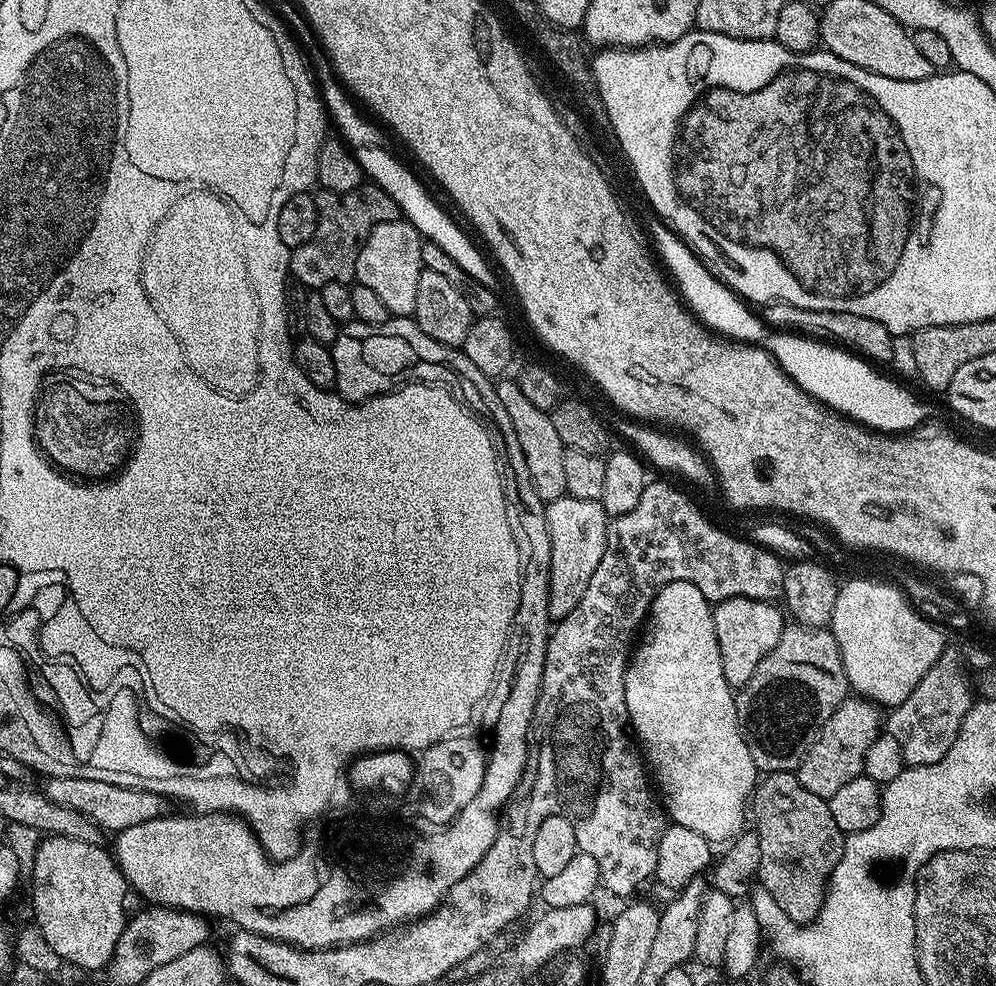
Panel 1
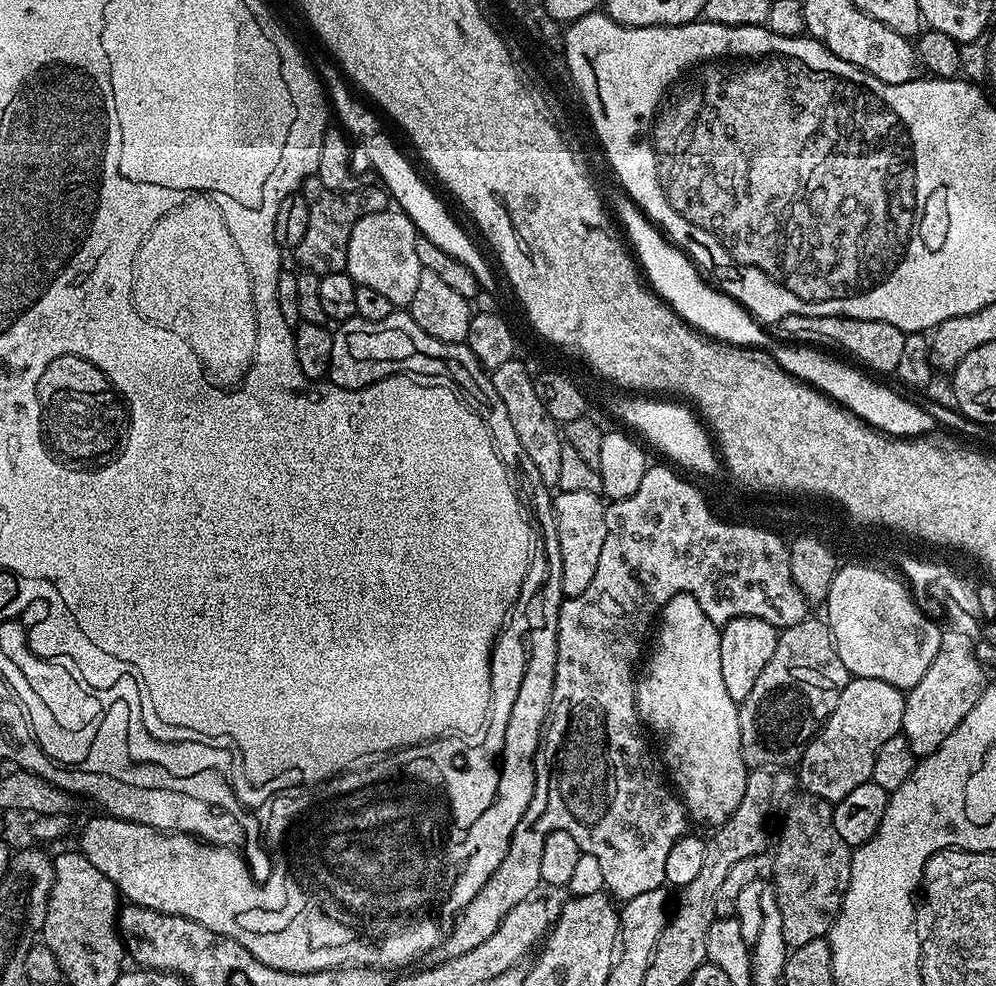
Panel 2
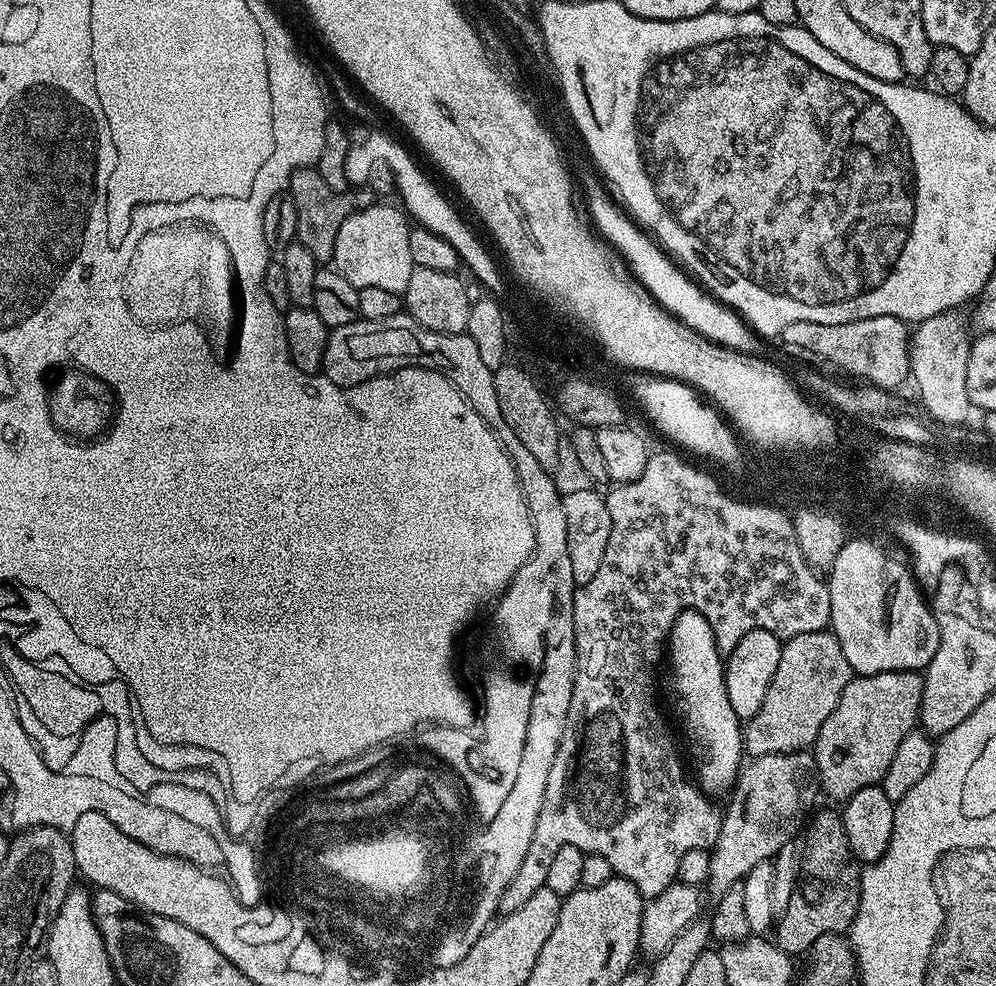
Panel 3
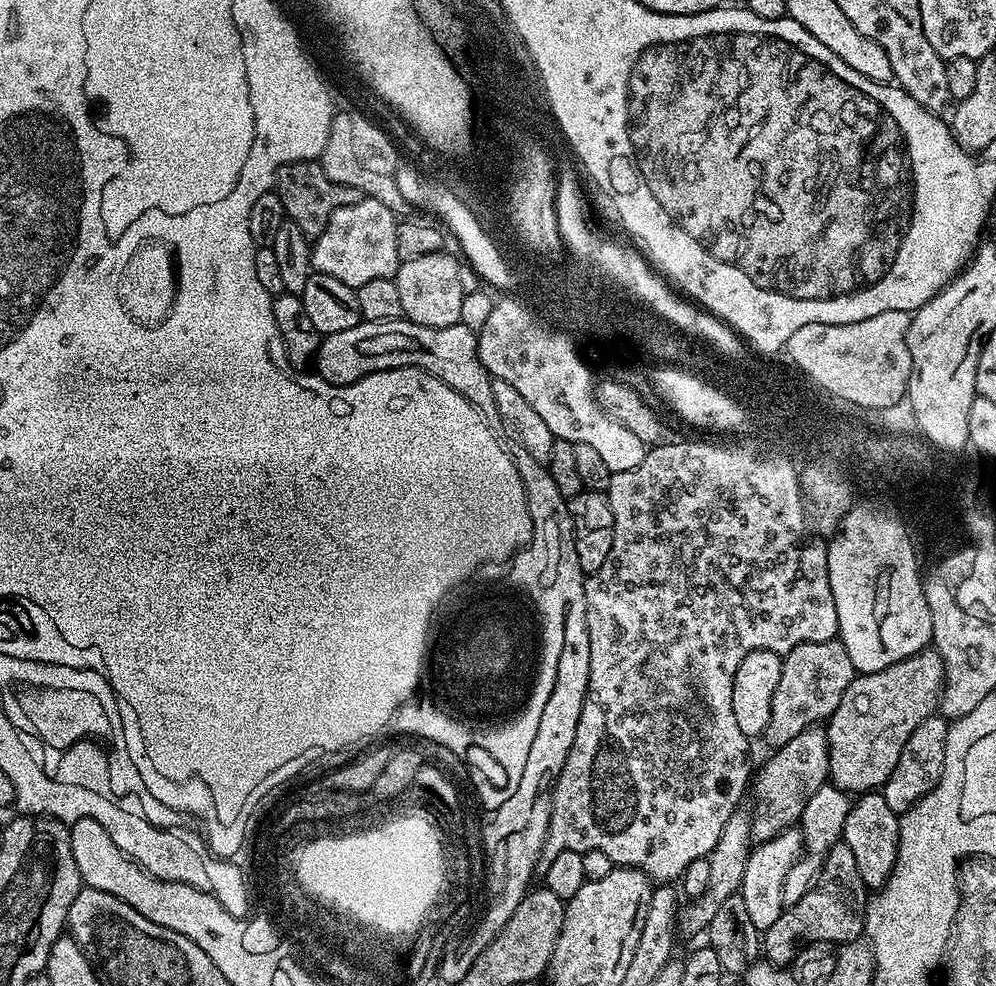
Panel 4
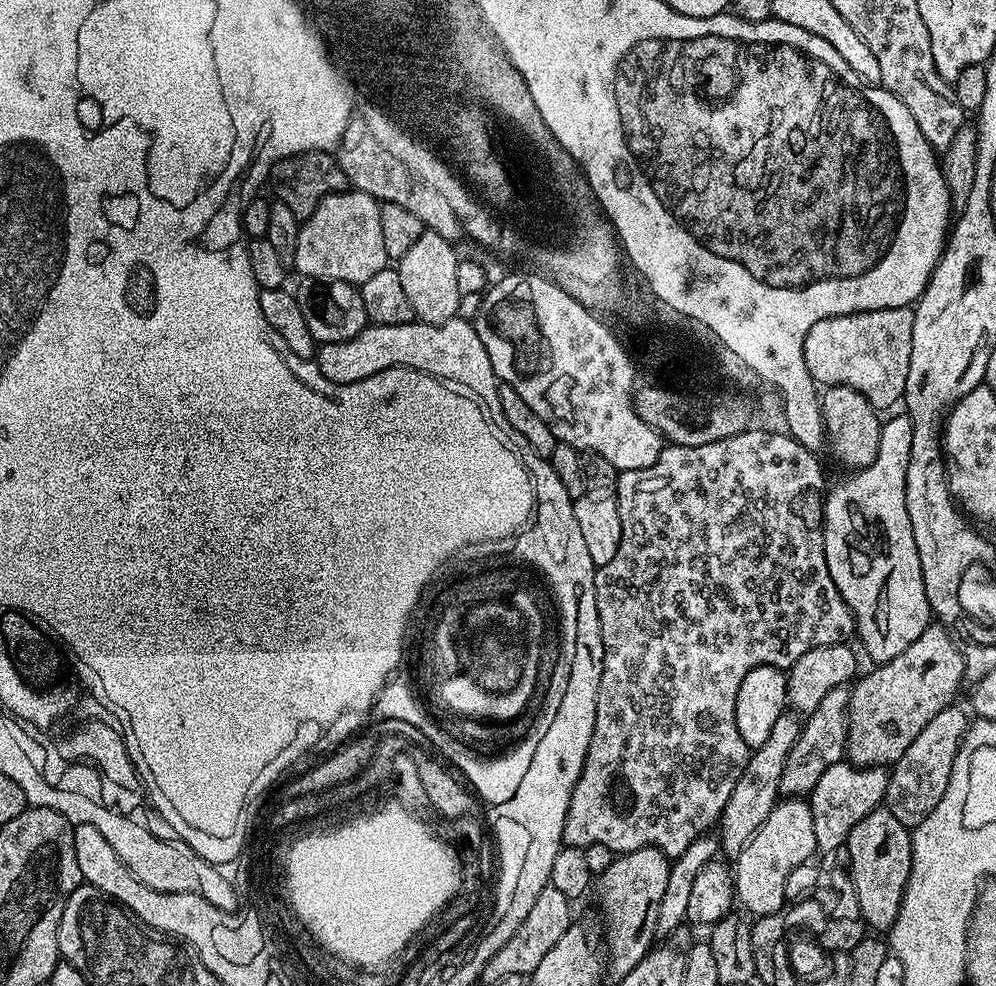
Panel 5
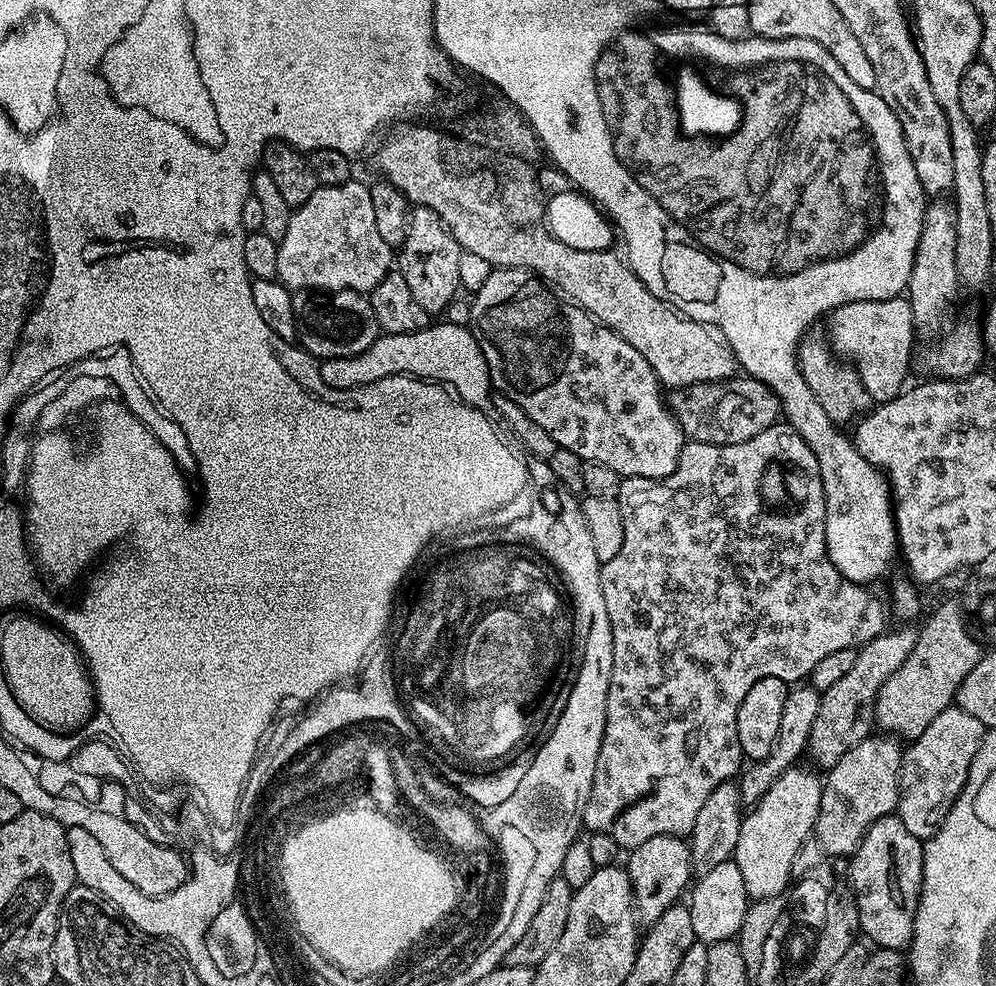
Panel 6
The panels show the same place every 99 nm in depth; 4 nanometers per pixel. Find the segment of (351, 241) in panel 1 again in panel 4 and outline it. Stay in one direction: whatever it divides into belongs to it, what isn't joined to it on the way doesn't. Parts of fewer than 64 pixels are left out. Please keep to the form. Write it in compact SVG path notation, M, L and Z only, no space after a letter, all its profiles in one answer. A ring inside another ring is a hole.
M319 159L284 164L276 171L274 191L282 202L285 217L293 220L298 230L302 230L302 234L309 238L318 237L322 230L326 230L326 222L330 222L330 214L334 214L334 210L342 210L342 206L350 206L366 199L364 193L354 190L354 186L330 182Z

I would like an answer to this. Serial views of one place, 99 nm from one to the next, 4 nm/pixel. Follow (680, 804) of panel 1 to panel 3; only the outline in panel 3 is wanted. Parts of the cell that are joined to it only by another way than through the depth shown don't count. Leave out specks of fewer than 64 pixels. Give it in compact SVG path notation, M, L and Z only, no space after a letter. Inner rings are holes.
M689 610L678 614L666 641L666 652L670 660L672 656L672 684L680 699L684 728L689 738L696 743L696 756L700 759L695 779L705 793L727 793L740 774L740 756L745 755L744 737L742 721L730 707L730 698L726 698L725 661L716 644L714 630L710 630L710 622L706 622L700 612Z

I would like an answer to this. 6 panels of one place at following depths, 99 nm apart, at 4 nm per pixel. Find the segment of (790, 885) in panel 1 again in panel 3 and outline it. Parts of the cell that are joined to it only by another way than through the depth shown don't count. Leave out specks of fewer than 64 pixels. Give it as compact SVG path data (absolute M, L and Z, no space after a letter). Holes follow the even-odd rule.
M818 812L812 837L802 848L800 879L794 894L790 894L790 906L786 906L786 914L778 917L774 924L775 944L793 958L799 957L799 952L807 953L822 934L847 933L858 914L860 872L846 838L841 813Z

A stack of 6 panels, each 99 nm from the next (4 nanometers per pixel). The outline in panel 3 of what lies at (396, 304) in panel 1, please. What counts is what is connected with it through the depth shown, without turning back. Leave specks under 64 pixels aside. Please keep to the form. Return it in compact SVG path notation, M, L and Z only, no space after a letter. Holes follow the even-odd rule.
M383 202L374 203L368 208L363 208L361 212L350 214L350 218L346 218L346 222L342 222L342 226L338 229L331 263L335 271L340 272L342 278L346 278L346 282L350 282L355 288L378 286L382 290L403 294L406 286L410 286L410 274L414 267L410 258L410 220L396 204L395 206Z

